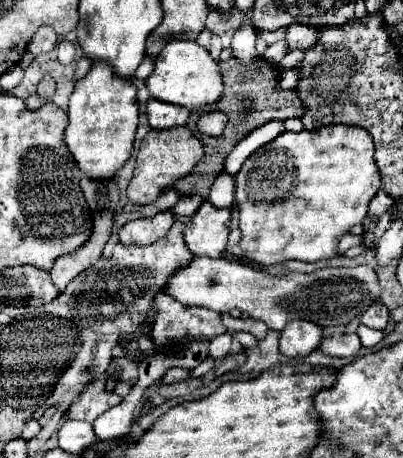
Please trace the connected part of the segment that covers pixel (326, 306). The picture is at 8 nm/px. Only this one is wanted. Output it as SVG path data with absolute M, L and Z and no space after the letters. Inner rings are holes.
M227 258L191 260L191 264L185 264L185 268L179 268L169 276L163 292L181 304L203 306L219 314L237 308L247 316L265 322L275 332L281 332L293 320L311 320L323 328L343 326L381 300L377 272L369 266L321 268L311 274L285 272L281 276L271 276L255 266Z

